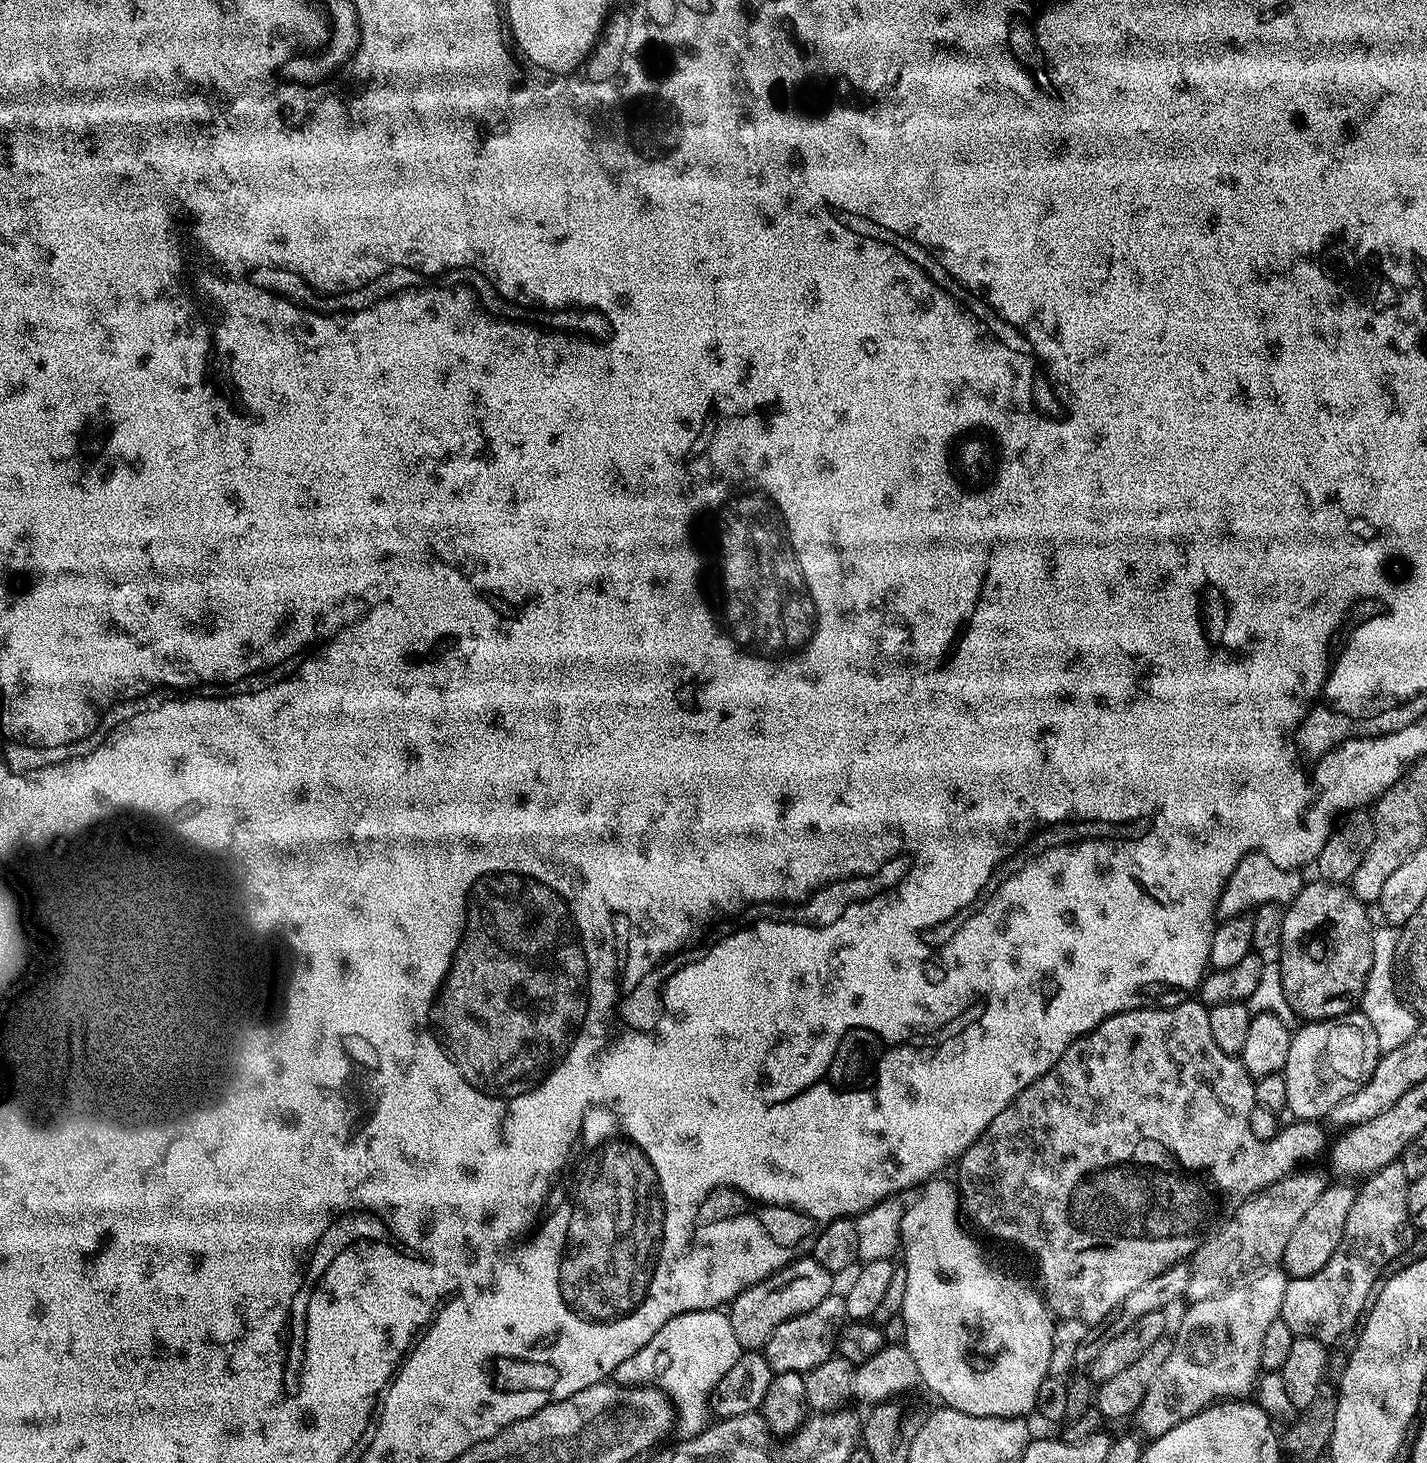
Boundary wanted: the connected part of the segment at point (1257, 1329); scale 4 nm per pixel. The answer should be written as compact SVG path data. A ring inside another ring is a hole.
M1283 1267L1257 1271L1251 1278L1223 1288L1210 1298L1191 1301L1172 1340L1170 1358L1158 1370L1158 1378L1142 1398L1140 1428L1155 1438L1174 1430L1184 1420L1229 1398L1244 1398L1257 1387L1262 1369L1262 1338L1270 1322L1280 1319L1289 1275Z

